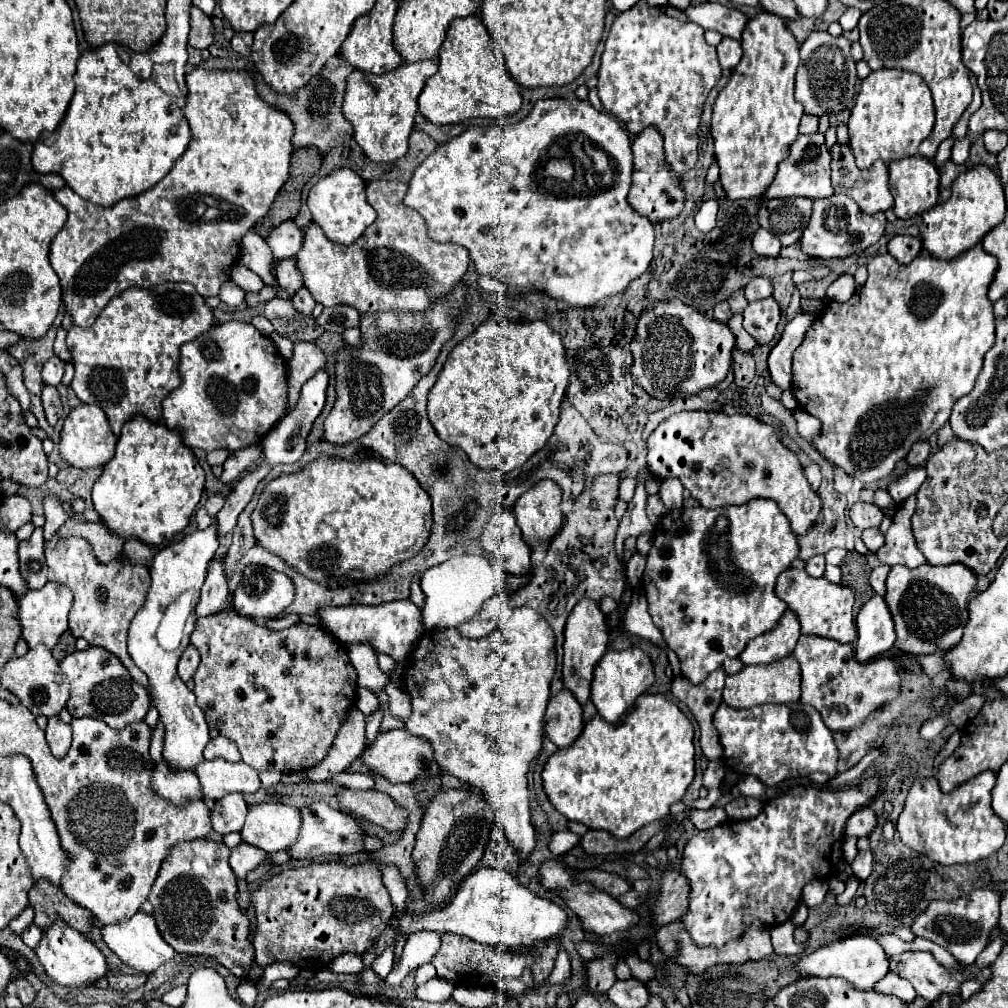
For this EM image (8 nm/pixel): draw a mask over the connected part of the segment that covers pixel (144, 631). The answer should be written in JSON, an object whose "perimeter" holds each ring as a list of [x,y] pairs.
{"perimeter":[[[213,521],[209,525],[209,529],[205,529],[205,531],[191,533],[191,535],[183,537],[181,541],[167,545],[151,563],[151,569],[149,569],[151,571],[151,587],[147,591],[147,599],[141,605],[141,609],[137,611],[137,615],[133,617],[131,627],[129,627],[129,655],[135,661],[135,665],[149,677],[149,695],[155,699],[153,705],[157,707],[161,723],[165,727],[163,759],[171,771],[195,769],[205,759],[203,749],[207,747],[211,737],[209,737],[209,727],[207,727],[203,711],[197,707],[193,693],[187,689],[187,685],[177,675],[177,659],[181,659],[181,653],[189,645],[189,635],[195,629],[197,617],[195,617],[195,613],[189,615],[185,629],[183,629],[181,643],[173,651],[167,651],[159,645],[157,629],[161,625],[161,619],[163,619],[167,607],[171,603],[175,603],[181,593],[191,591],[193,597],[197,597],[197,593],[207,577],[207,569],[215,557],[217,547],[219,547],[217,521]]]}

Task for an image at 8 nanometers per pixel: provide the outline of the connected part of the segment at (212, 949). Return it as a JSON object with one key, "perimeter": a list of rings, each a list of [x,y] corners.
{"perimeter":[[[197,839],[193,843],[177,843],[169,855],[165,857],[161,871],[153,883],[149,893],[149,901],[153,905],[153,917],[163,939],[179,953],[179,955],[203,955],[219,961],[229,973],[235,977],[245,977],[253,963],[253,945],[249,939],[251,933],[251,917],[245,909],[237,905],[237,877],[229,867],[231,849],[221,841]]]}

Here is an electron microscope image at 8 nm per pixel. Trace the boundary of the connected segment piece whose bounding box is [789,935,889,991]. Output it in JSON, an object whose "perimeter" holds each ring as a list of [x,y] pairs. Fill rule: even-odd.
{"perimeter":[[[853,935],[833,941],[825,947],[819,947],[815,953],[801,957],[795,965],[789,967],[789,971],[799,973],[801,977],[841,977],[859,991],[869,991],[881,977],[885,977],[887,969],[887,955],[883,947],[869,935]]]}

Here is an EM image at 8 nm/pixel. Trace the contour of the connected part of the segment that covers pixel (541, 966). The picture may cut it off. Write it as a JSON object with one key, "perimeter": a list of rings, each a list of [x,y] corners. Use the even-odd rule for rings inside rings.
{"perimeter":[[[445,933],[441,937],[439,953],[433,957],[433,965],[437,969],[437,975],[443,979],[453,981],[455,985],[467,985],[467,987],[493,987],[501,985],[501,977],[519,977],[521,969],[531,969],[535,979],[541,983],[549,971],[553,969],[557,949],[555,943],[549,941],[549,945],[541,945],[541,949],[533,949],[533,953],[521,955],[521,953],[509,953],[505,949],[489,949],[489,945],[475,943],[469,937],[459,937],[453,933]]]}

